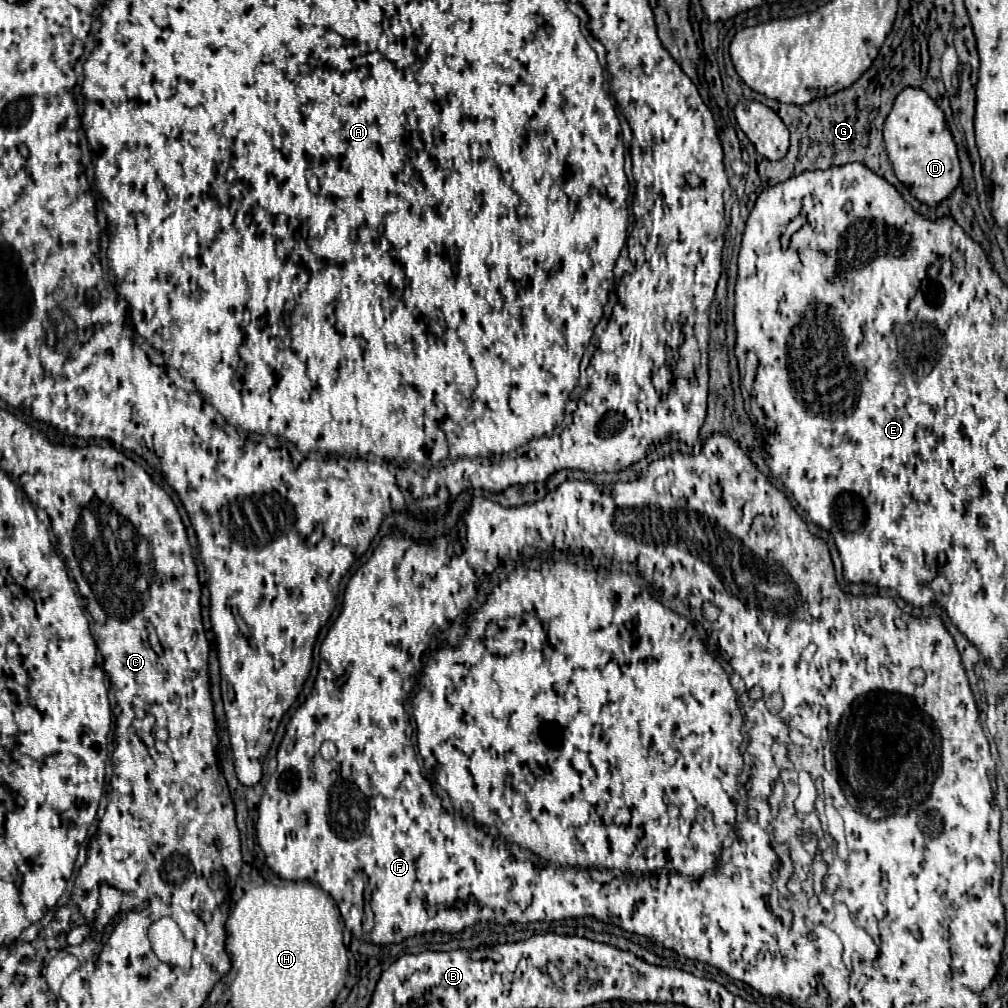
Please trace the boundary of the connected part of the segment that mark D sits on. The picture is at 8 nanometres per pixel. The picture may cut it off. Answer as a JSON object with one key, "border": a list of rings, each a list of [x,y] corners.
{"border":[[[904,88],[884,124],[884,142],[894,174],[924,204],[936,206],[958,186],[960,162],[956,142],[946,126],[942,108],[920,88]]]}

